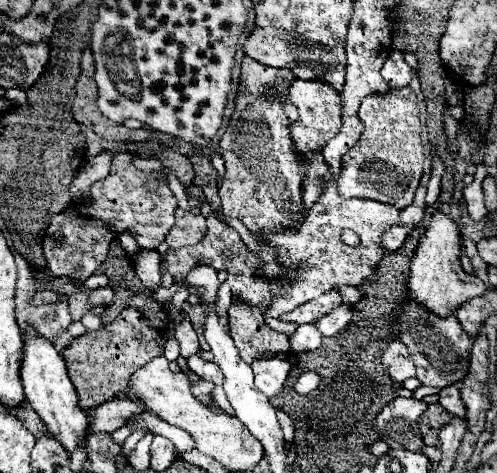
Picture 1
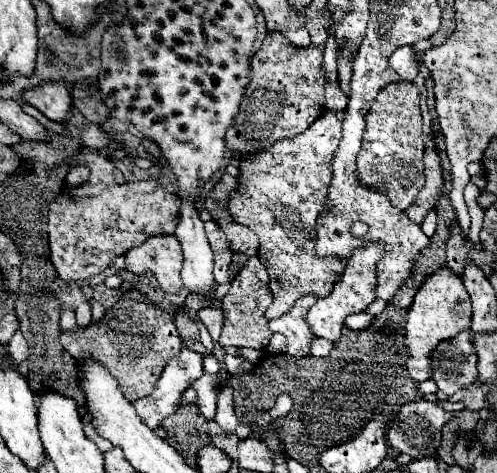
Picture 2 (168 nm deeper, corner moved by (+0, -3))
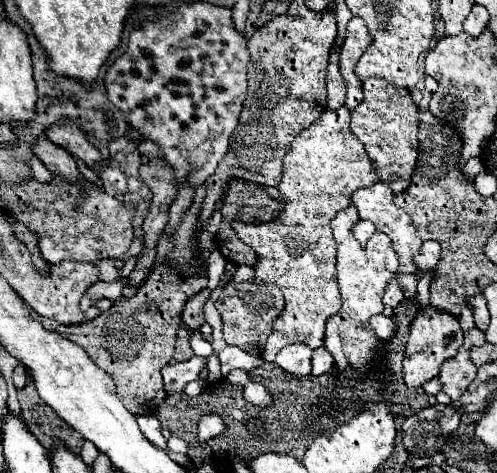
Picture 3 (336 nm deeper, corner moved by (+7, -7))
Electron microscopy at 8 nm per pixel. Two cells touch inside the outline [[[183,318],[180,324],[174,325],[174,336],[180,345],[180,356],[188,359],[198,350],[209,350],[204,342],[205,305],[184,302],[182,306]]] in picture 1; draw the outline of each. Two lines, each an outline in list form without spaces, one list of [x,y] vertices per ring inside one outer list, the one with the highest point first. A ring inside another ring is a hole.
[[[188,301],[184,302],[182,313],[189,315],[189,318],[191,319],[192,327],[194,327],[200,341],[199,349],[208,351],[209,345],[204,342],[205,305],[202,305],[202,303],[191,304]]]
[[[183,314],[180,324],[174,325],[174,336],[180,345],[180,356],[188,359],[192,354],[196,354],[199,349],[199,338],[196,335],[194,327],[192,327],[191,319],[189,315]]]

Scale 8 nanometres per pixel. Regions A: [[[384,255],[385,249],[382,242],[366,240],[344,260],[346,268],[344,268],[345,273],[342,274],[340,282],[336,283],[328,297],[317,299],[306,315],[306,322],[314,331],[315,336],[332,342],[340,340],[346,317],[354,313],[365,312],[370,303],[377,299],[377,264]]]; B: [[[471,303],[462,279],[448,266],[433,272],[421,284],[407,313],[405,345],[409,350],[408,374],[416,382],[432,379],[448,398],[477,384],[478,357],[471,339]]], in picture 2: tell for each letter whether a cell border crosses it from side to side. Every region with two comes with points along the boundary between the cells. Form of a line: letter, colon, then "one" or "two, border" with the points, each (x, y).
A: one
B: two, border (468, 330), (461, 330), (452, 338), (443, 340), (431, 353), (431, 377)

